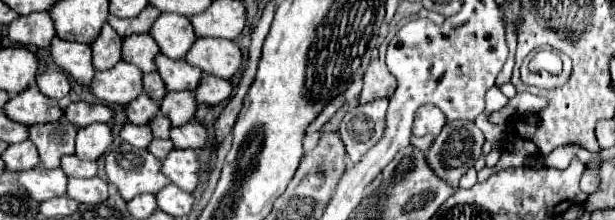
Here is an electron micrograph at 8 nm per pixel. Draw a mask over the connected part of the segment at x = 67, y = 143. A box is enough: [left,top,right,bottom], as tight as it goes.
[28,118,78,168]

